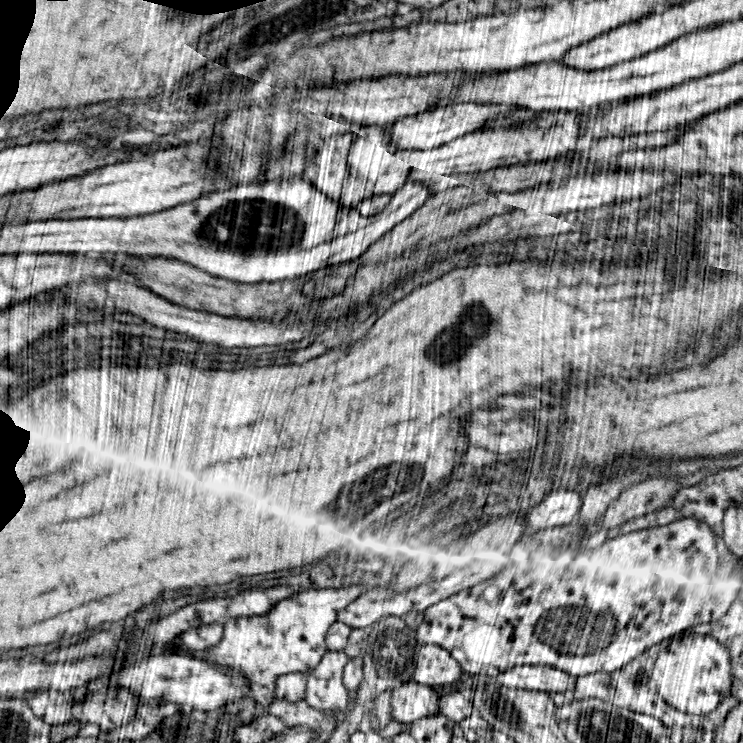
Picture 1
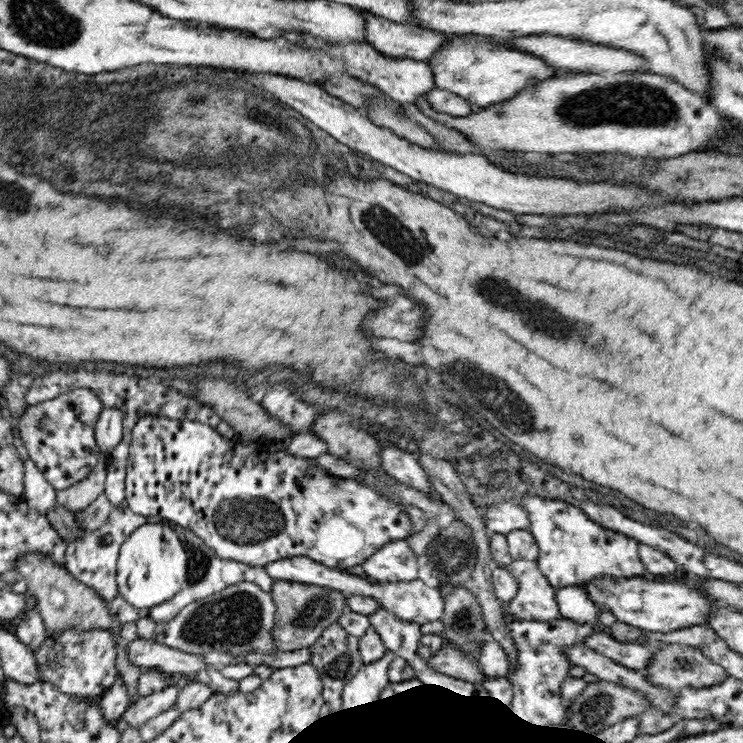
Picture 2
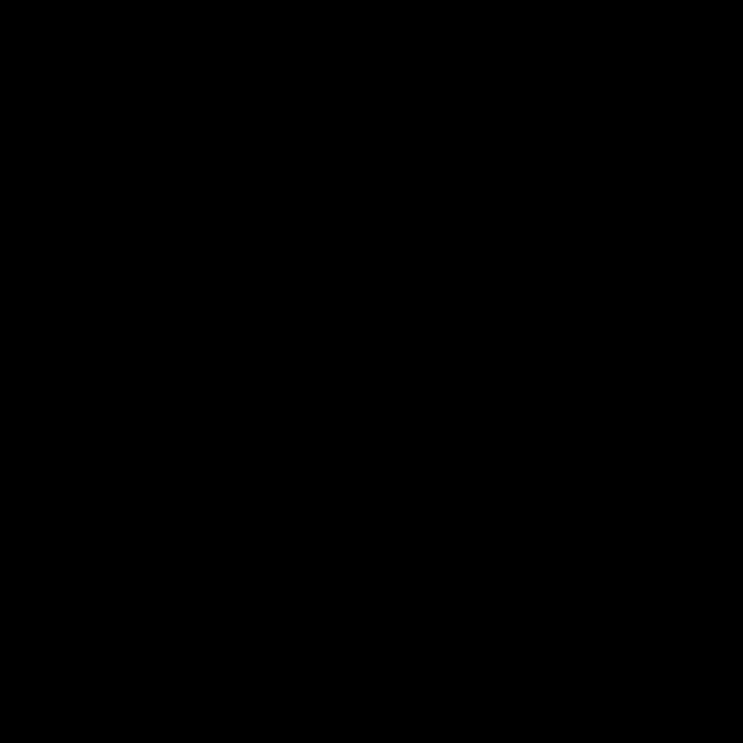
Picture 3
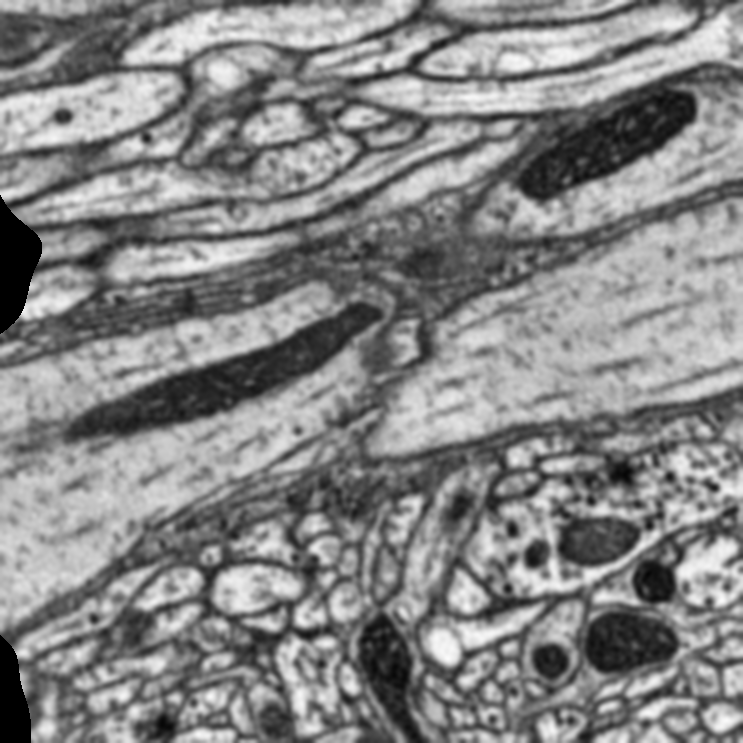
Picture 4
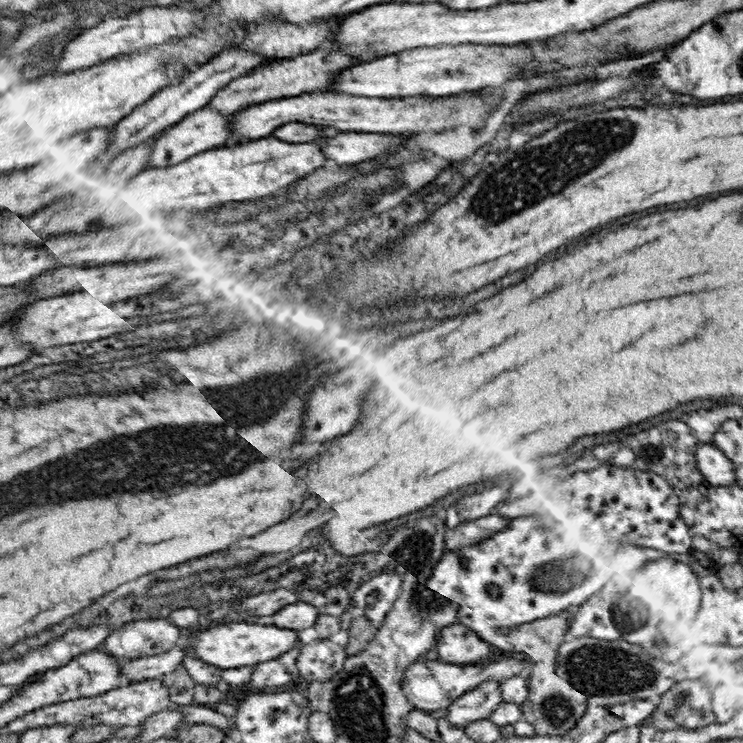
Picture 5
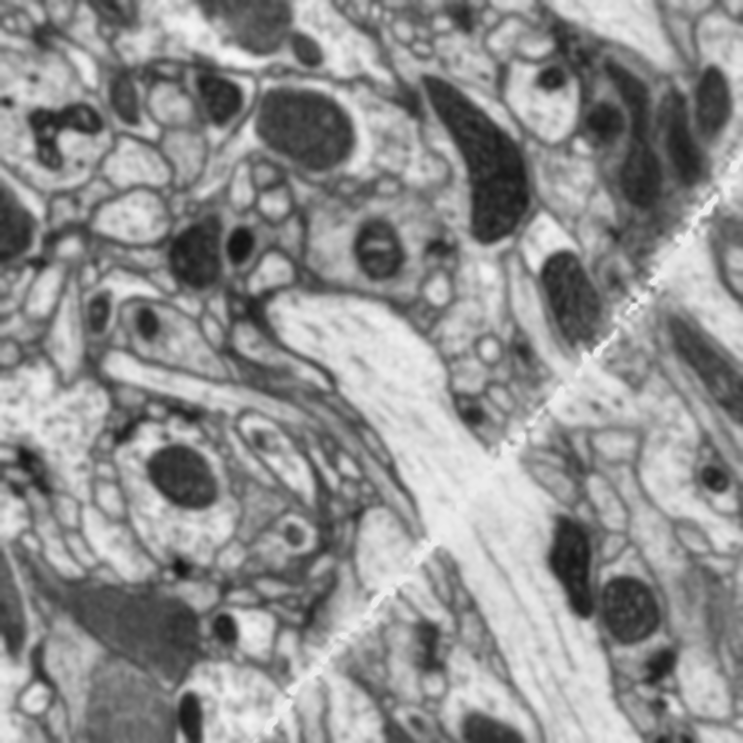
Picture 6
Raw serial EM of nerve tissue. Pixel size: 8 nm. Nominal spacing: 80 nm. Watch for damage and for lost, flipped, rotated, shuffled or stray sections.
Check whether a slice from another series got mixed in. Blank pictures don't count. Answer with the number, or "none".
6

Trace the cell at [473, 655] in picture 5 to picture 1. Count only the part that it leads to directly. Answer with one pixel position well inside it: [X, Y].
[433, 665]

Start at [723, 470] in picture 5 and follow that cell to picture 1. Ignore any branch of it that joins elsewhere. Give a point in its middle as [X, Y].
[738, 537]

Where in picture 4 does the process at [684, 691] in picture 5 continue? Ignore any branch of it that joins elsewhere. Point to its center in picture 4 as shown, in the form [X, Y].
[697, 678]

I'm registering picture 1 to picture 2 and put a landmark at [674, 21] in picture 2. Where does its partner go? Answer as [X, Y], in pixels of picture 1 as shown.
[216, 135]

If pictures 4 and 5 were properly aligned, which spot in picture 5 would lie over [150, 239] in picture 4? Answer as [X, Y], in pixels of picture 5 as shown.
[81, 266]

